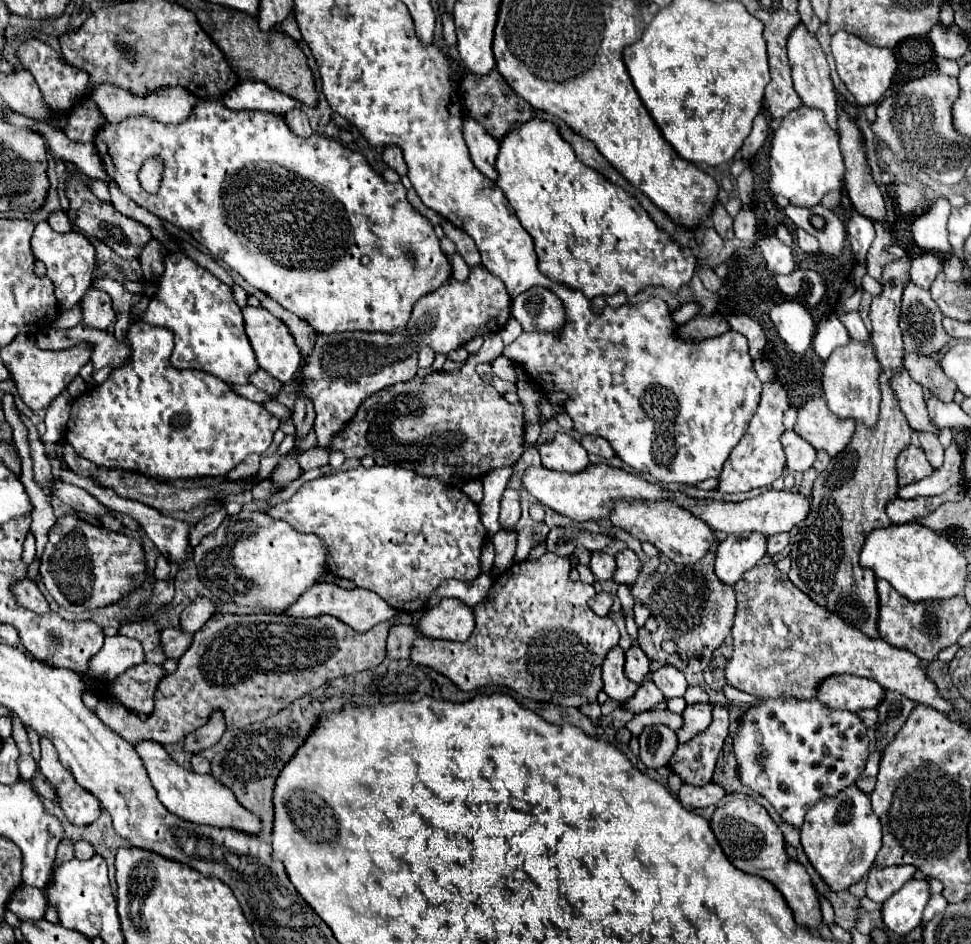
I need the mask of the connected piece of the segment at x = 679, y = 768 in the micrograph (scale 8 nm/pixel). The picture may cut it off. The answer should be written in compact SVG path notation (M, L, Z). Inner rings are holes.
M713 705L711 725L679 745L671 757L671 769L691 785L707 785L713 777L717 757L729 735L729 711L721 705Z

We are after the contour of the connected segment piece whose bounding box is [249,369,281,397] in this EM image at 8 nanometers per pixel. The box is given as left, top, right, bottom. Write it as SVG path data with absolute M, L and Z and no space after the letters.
M257 369L257 371L249 377L249 383L255 385L255 387L259 387L259 389L263 389L263 391L269 393L271 397L277 397L277 395L281 393L281 383L275 381L275 379L273 379L267 371L263 371L263 369Z

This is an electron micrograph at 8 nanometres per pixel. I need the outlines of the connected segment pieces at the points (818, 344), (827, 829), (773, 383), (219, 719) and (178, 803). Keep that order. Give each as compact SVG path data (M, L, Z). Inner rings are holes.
M835 313L819 319L817 331L813 335L813 347L815 347L817 355L821 359L827 359L833 349L843 345L843 333L845 333L845 345L847 345L849 333L847 333L845 325L839 321L839 317Z
M853 785L851 789L839 793L839 797L817 801L817 805L809 809L807 821L803 823L801 845L807 859L831 891L837 893L861 881L873 867L877 851L881 849L881 823L871 811L869 797Z
M771 379L763 383L761 401L757 407L757 413L753 415L747 433L739 441L739 445L733 447L729 459L723 465L723 471L719 475L719 485L715 487L721 493L741 493L751 491L755 487L767 487L785 471L785 453L781 447L779 437L783 435L783 413L789 409L789 395L787 389L779 379Z
M217 709L215 713L211 713L209 721L203 727L195 729L193 733L189 733L183 739L183 751L187 751L187 753L201 753L205 749L211 749L221 739L225 729L227 727L225 727L223 713Z
M143 741L135 745L137 753L143 757L143 763L147 767L149 779L159 795L159 801L165 805L165 809L173 815L177 815L183 821L195 823L195 825L209 825L219 829L235 829L247 835L257 835L261 831L261 819L247 811L233 795L233 791L225 785L221 785L213 775L199 775L195 771L185 771L181 765L177 765L167 751L155 743L155 741Z

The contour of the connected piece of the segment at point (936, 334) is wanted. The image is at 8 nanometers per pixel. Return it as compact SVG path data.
M909 283L903 291L901 307L905 353L919 351L923 355L933 355L933 351L939 351L943 345L947 345L949 335L945 333L941 319L941 309L931 299L931 293Z

